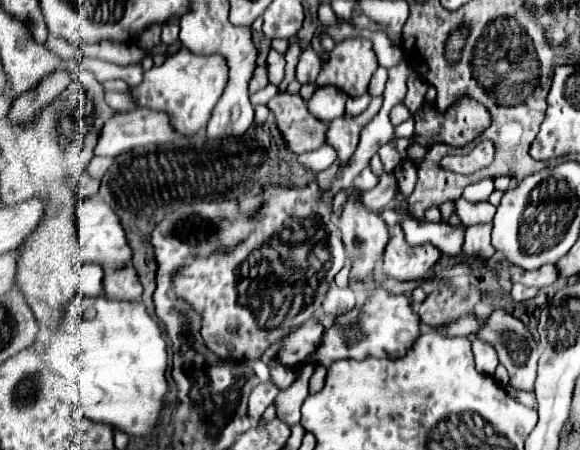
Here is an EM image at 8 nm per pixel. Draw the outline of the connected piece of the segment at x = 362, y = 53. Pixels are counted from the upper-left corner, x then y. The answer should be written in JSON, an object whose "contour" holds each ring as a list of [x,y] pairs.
{"contour":[[[344,39],[330,52],[330,60],[322,68],[316,84],[334,84],[348,96],[362,96],[368,90],[370,78],[378,68],[372,42],[361,44],[358,39]]]}

